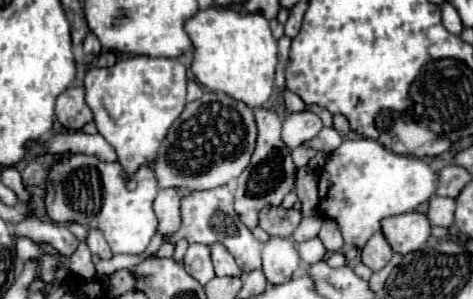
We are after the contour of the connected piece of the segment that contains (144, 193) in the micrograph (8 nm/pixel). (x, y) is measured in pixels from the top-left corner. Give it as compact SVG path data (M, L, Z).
M69 154L51 166L47 176L47 216L57 224L79 222L87 228L99 228L113 254L141 254L157 232L159 222L153 212L153 200L159 186L151 168L139 168L131 180L137 182L133 190L125 186L123 166L119 162L101 162L97 156Z

